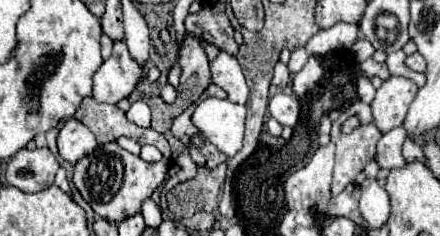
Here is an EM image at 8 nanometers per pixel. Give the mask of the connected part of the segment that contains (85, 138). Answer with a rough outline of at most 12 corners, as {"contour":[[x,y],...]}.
{"contour":[[77,119],[59,131],[57,147],[77,163],[97,147],[95,135]]}

